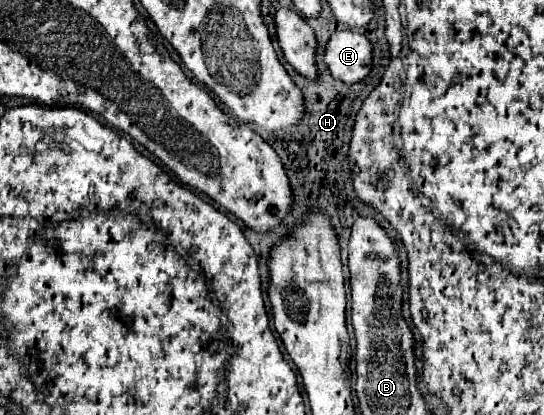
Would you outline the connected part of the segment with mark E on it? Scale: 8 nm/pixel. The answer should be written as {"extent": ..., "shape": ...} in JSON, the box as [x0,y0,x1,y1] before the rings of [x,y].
{"extent":[324,30,372,84],"shape":[[[352,30],[334,32],[326,44],[324,64],[336,80],[354,84],[370,72],[372,46],[364,34]]]}

